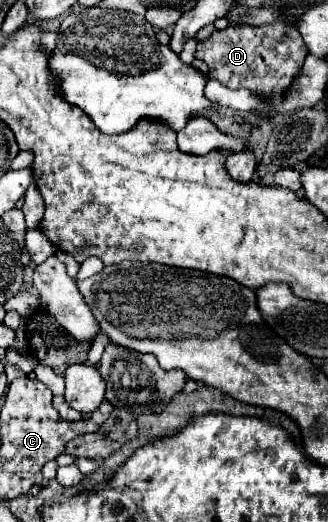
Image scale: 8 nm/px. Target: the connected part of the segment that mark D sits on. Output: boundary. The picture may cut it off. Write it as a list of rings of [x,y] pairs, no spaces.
[[[276,21],[272,25],[230,25],[224,31],[214,31],[206,41],[198,41],[196,57],[206,61],[210,79],[218,79],[228,89],[248,89],[260,97],[260,101],[276,99],[276,105],[290,91],[292,81],[298,77],[308,47],[302,41],[294,23]]]

